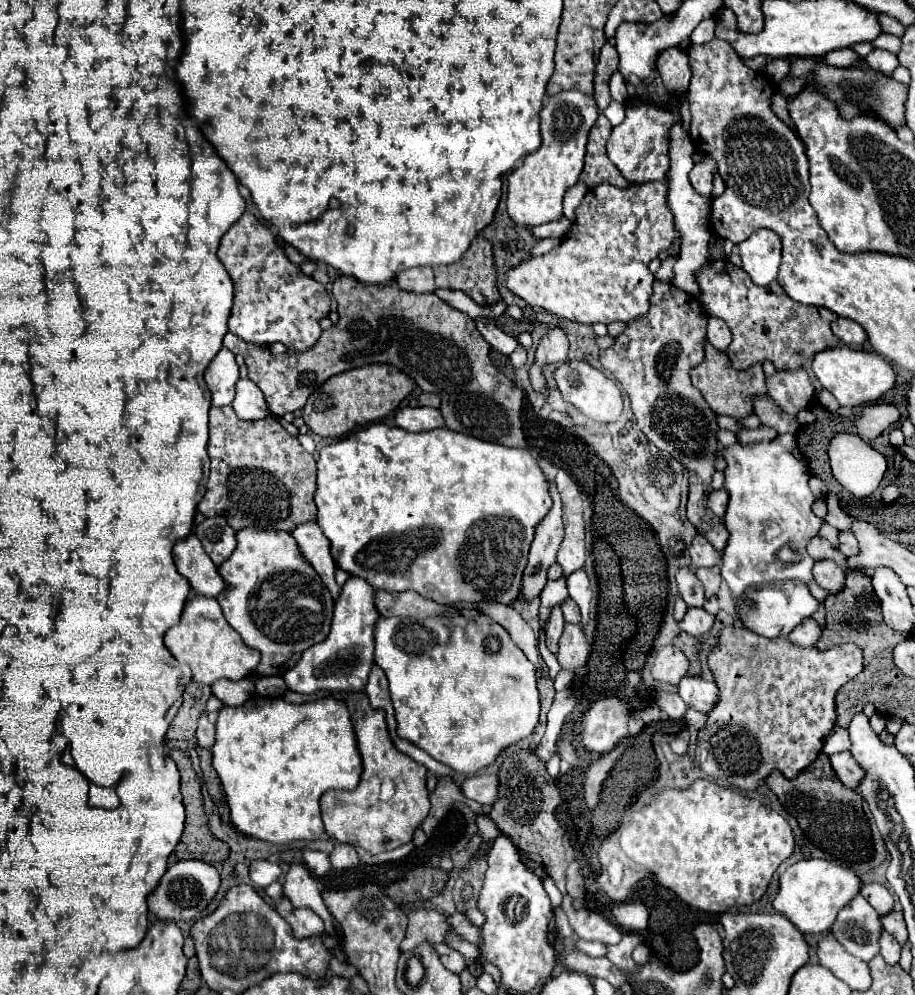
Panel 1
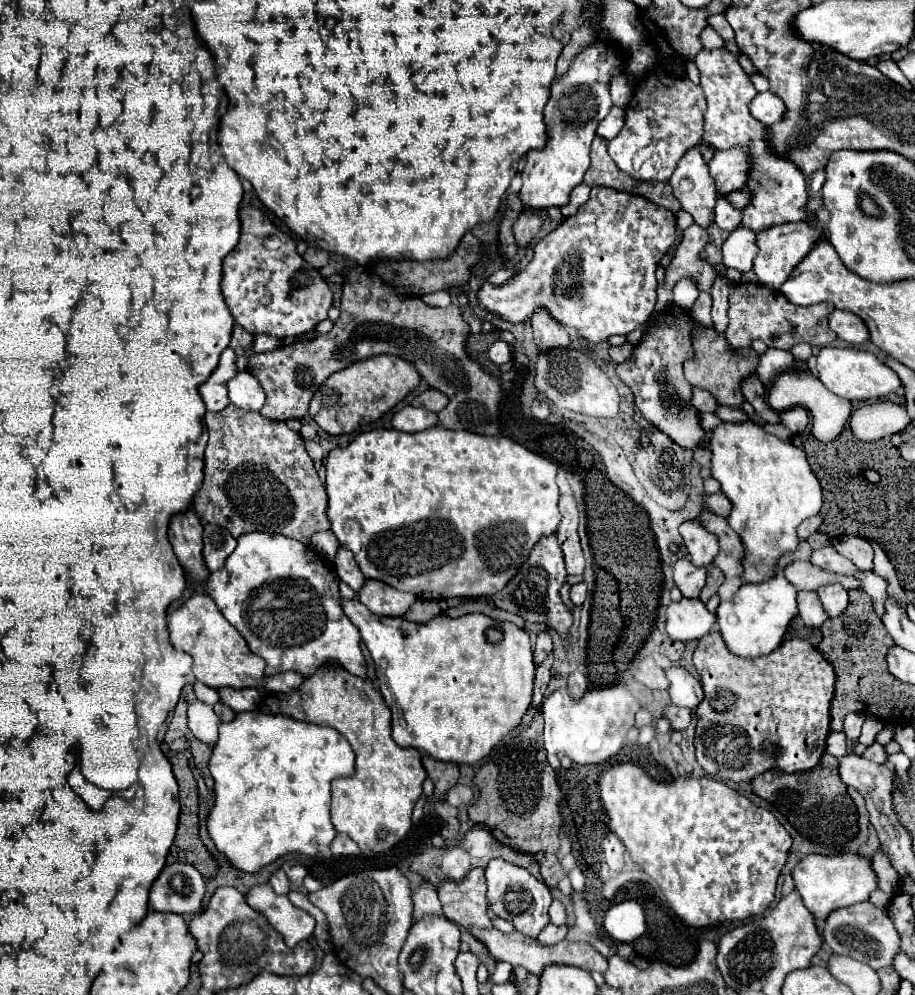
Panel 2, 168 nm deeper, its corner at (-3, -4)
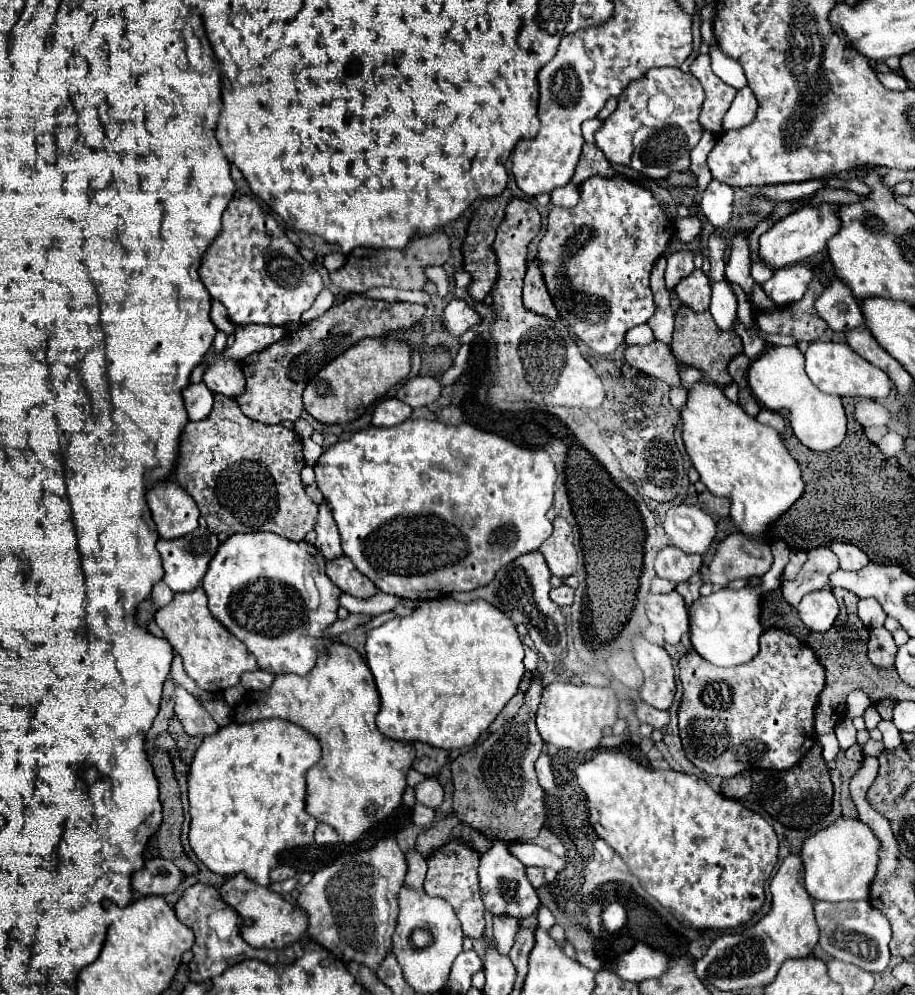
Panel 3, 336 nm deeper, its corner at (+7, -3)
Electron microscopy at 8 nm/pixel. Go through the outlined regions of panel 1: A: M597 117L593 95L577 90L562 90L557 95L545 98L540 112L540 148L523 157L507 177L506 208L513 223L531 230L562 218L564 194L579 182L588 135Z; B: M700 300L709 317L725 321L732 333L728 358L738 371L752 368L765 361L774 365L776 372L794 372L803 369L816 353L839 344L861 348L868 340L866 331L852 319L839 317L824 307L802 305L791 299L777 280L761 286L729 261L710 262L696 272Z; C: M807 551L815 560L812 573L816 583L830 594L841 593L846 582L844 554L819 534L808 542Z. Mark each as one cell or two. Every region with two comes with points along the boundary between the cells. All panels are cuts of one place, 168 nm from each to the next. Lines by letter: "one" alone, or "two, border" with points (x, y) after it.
A: one
B: two, border (838, 318), (830, 324), (830, 329), (839, 338), (841, 343)
C: two, border (815, 561), (829, 558), (842, 568)

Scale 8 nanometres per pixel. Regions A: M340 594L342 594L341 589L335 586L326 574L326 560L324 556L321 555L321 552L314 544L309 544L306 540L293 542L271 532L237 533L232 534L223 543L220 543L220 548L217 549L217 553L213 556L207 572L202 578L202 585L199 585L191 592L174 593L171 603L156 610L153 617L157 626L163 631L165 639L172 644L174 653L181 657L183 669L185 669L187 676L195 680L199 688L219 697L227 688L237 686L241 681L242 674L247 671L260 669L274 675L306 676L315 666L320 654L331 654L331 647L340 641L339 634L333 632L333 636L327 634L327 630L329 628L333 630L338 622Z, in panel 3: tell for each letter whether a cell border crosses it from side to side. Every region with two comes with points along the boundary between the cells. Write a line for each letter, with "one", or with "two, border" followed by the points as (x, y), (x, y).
A: two, border (202, 585), (210, 613), (244, 645), (256, 660), (258, 668)

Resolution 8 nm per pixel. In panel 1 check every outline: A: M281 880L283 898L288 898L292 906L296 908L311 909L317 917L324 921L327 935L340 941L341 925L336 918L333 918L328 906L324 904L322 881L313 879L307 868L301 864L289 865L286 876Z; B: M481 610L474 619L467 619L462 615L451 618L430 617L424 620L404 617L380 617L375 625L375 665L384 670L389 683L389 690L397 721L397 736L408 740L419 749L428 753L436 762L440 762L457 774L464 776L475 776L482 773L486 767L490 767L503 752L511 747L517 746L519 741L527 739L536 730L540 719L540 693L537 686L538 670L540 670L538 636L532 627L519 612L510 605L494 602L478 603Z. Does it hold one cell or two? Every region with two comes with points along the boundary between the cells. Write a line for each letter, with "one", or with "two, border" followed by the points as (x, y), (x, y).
A: one
B: two, border (481, 614), (486, 614), (505, 628), (509, 637), (523, 651), (537, 671)

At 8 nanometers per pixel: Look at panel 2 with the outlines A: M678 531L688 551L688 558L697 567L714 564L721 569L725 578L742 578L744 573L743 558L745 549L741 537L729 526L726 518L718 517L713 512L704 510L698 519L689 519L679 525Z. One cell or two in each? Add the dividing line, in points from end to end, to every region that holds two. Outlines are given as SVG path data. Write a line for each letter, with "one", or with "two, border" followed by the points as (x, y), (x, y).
A: two, border (699, 519), (717, 538), (718, 550), (713, 559), (714, 563)

